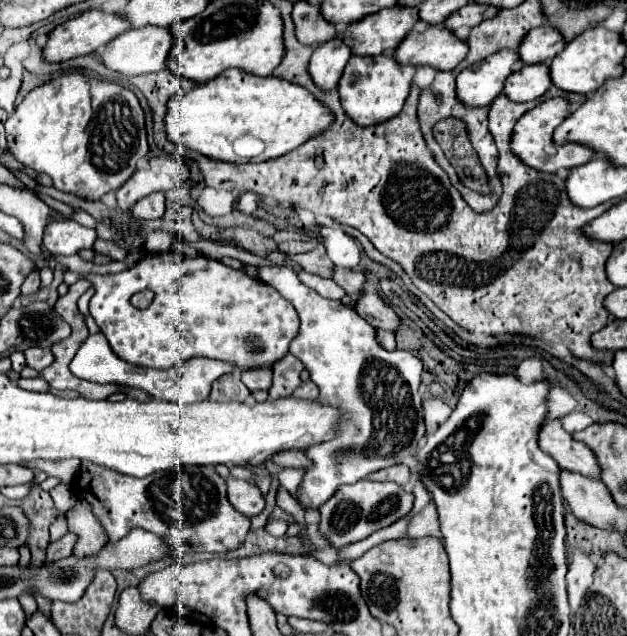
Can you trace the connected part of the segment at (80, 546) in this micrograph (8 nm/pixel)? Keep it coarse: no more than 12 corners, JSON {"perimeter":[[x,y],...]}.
{"perimeter":[[86,502],[66,512],[78,540],[74,556],[96,554],[108,541]]}

